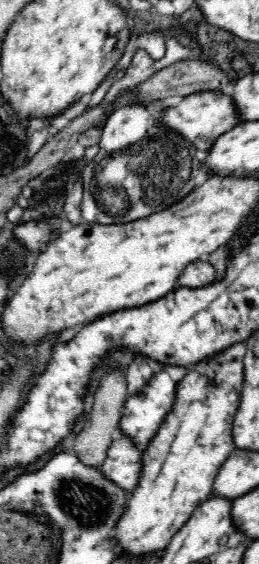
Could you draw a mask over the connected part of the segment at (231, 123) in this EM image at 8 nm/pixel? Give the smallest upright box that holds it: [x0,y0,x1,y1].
[162,91,240,154]

